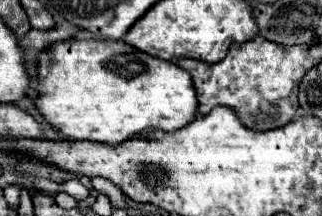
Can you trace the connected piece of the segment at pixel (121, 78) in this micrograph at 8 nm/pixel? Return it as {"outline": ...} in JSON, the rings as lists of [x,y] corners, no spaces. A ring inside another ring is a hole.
{"outline":[[[67,39],[53,43],[39,55],[39,97],[35,99],[43,117],[71,141],[97,141],[117,145],[137,135],[153,131],[173,133],[191,123],[197,115],[199,101],[191,75],[179,65],[151,57],[125,41],[111,39]]]}

